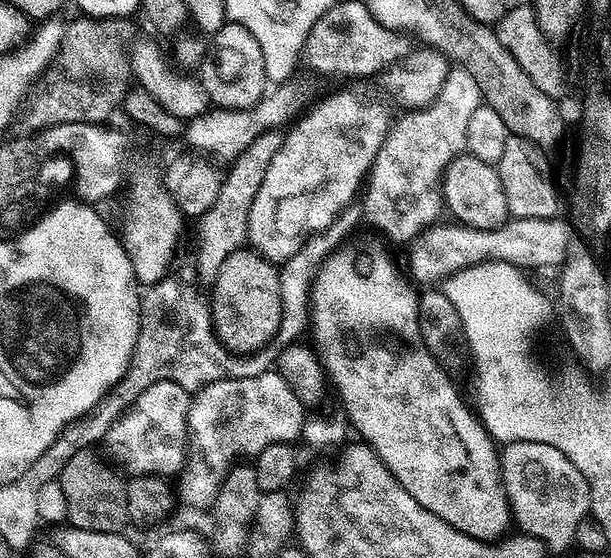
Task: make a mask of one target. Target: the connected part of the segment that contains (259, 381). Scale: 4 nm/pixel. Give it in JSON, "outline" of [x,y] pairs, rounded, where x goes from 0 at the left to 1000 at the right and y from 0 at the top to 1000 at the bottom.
{"outline":[[[448,661],[426,668],[426,676],[354,683],[316,703],[308,767],[314,814],[290,853],[290,892],[296,900],[300,894],[311,909],[342,910],[357,892],[363,857],[385,828],[383,815],[408,810],[409,817],[421,819],[427,808],[439,805],[439,797],[480,796],[494,763],[496,772],[502,763],[501,737],[465,676],[458,676]]]}

